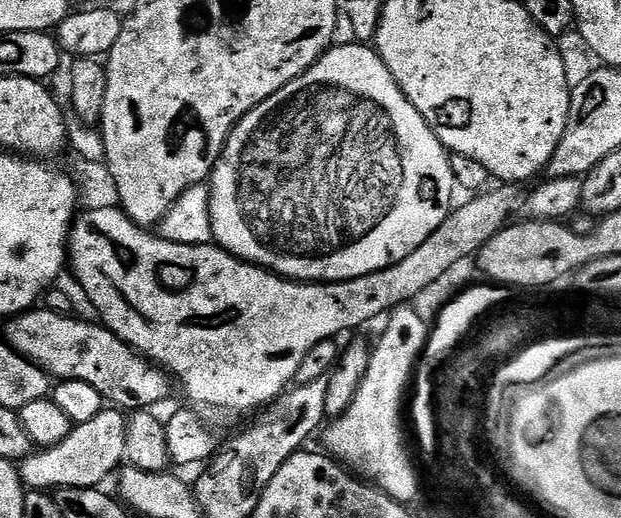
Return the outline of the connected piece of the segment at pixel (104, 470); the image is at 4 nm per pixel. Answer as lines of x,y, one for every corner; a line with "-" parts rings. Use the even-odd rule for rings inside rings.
113,406
106,407
104,412
95,414
91,422
74,426
63,442
34,451
26,460
20,461
21,483
29,490
95,488
104,485
104,480
122,467
126,446
126,413

